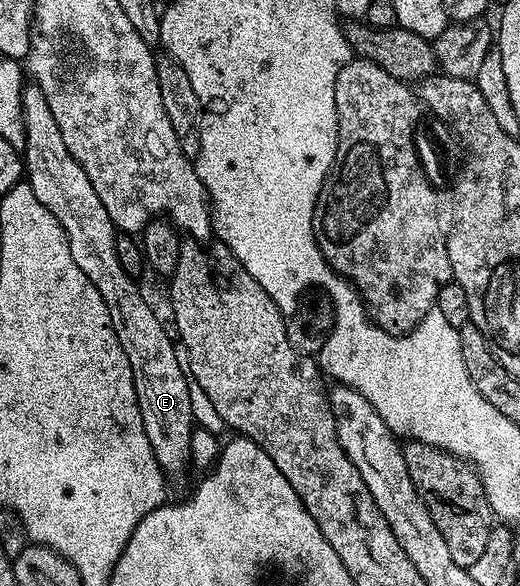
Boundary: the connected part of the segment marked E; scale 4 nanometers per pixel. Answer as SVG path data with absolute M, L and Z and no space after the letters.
M34 83L24 84L22 103L25 119L25 147L21 152L25 158L26 184L31 186L33 195L37 195L37 200L53 214L57 223L61 223L69 239L69 251L73 254L73 263L77 263L77 267L85 271L89 283L97 287L97 295L105 299L109 307L111 326L113 331L117 331L121 351L125 351L125 359L129 359L129 367L133 371L141 419L145 423L145 435L149 435L153 455L164 474L179 473L183 468L191 465L189 443L195 420L193 407L189 403L189 374L181 367L181 363L177 363L176 342L169 329L169 334L167 334L167 329L163 326L162 319L155 314L154 307L143 298L143 293L139 290L140 282L134 277L125 275L125 267L121 267L121 262L117 260L115 246L117 230L113 219L109 219L109 211L105 211L97 191L93 191L93 183L89 183L89 175L85 175L85 167L81 167L81 163L77 163L77 159L69 153L69 147L65 147L65 139L61 137L61 127L57 127L57 119L53 119L53 111L49 111L49 102L41 93L41 87L37 87Z

